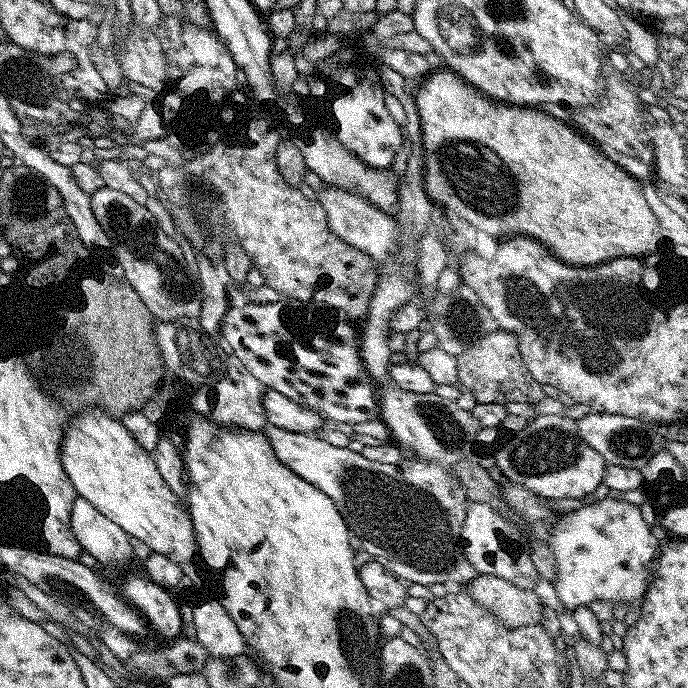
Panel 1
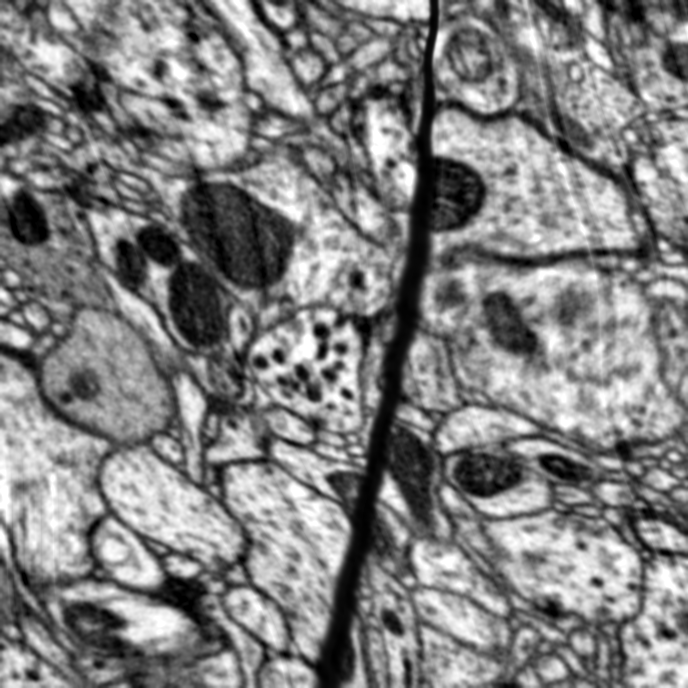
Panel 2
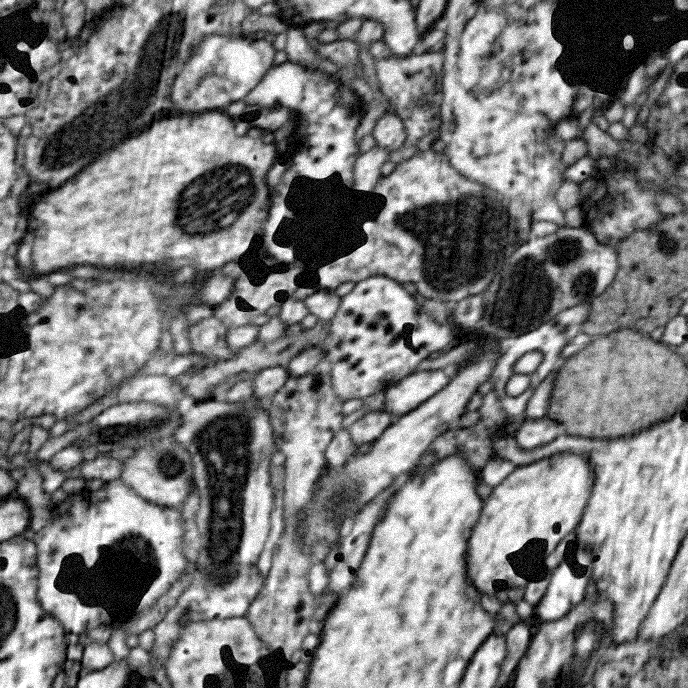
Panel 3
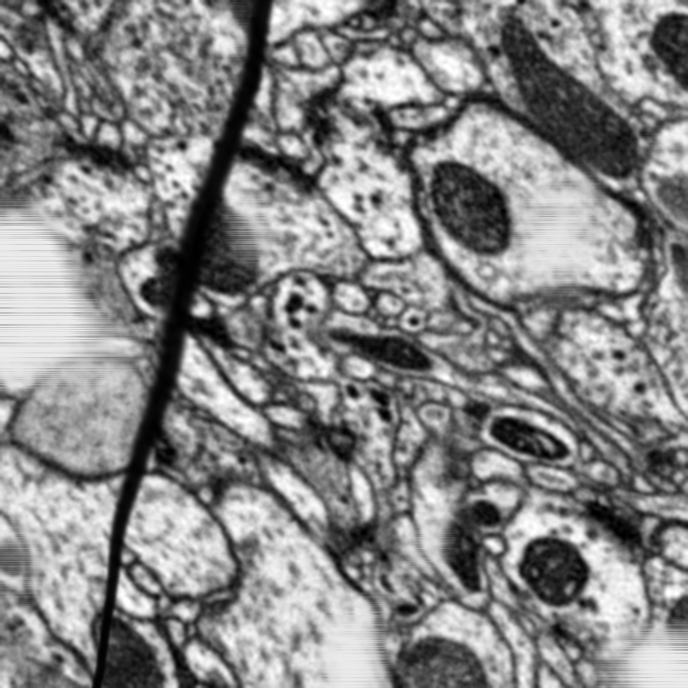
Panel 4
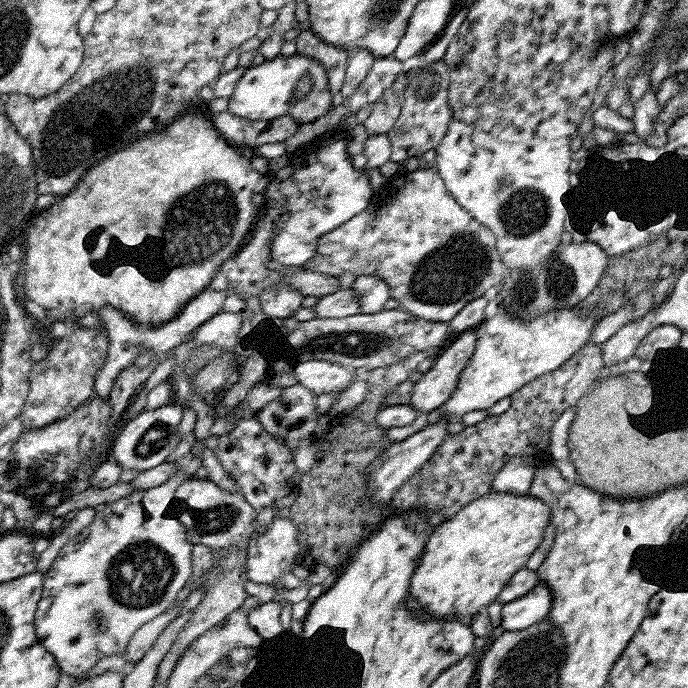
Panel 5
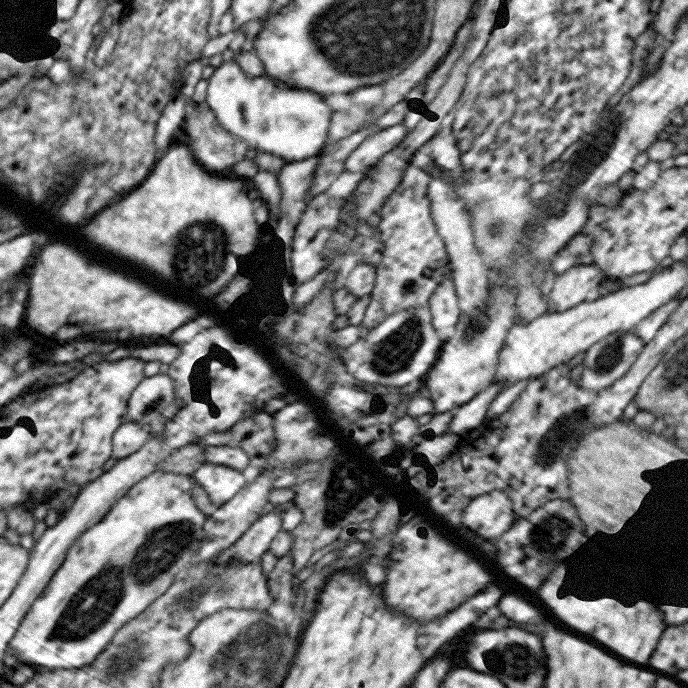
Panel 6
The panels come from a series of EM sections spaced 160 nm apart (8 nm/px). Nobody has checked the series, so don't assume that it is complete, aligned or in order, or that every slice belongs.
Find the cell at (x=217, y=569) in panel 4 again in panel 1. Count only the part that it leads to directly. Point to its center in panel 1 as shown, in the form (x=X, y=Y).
(x=120, y=480)

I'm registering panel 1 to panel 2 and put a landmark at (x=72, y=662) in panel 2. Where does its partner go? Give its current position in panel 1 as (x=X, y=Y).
(x=85, y=652)

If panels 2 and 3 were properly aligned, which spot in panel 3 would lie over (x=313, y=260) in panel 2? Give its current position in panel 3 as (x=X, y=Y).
(x=396, y=242)

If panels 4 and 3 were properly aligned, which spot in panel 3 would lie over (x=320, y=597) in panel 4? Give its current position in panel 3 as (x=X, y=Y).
(x=370, y=616)

